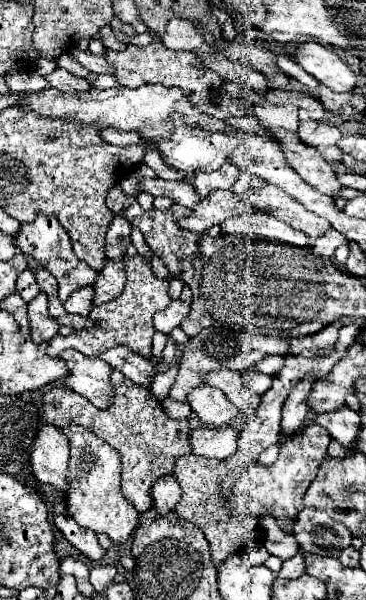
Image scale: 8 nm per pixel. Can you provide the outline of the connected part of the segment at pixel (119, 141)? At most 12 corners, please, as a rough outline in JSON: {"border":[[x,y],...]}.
{"border":[[111,127],[101,131],[101,139],[109,145],[127,147],[141,143],[135,131],[119,133]]}

